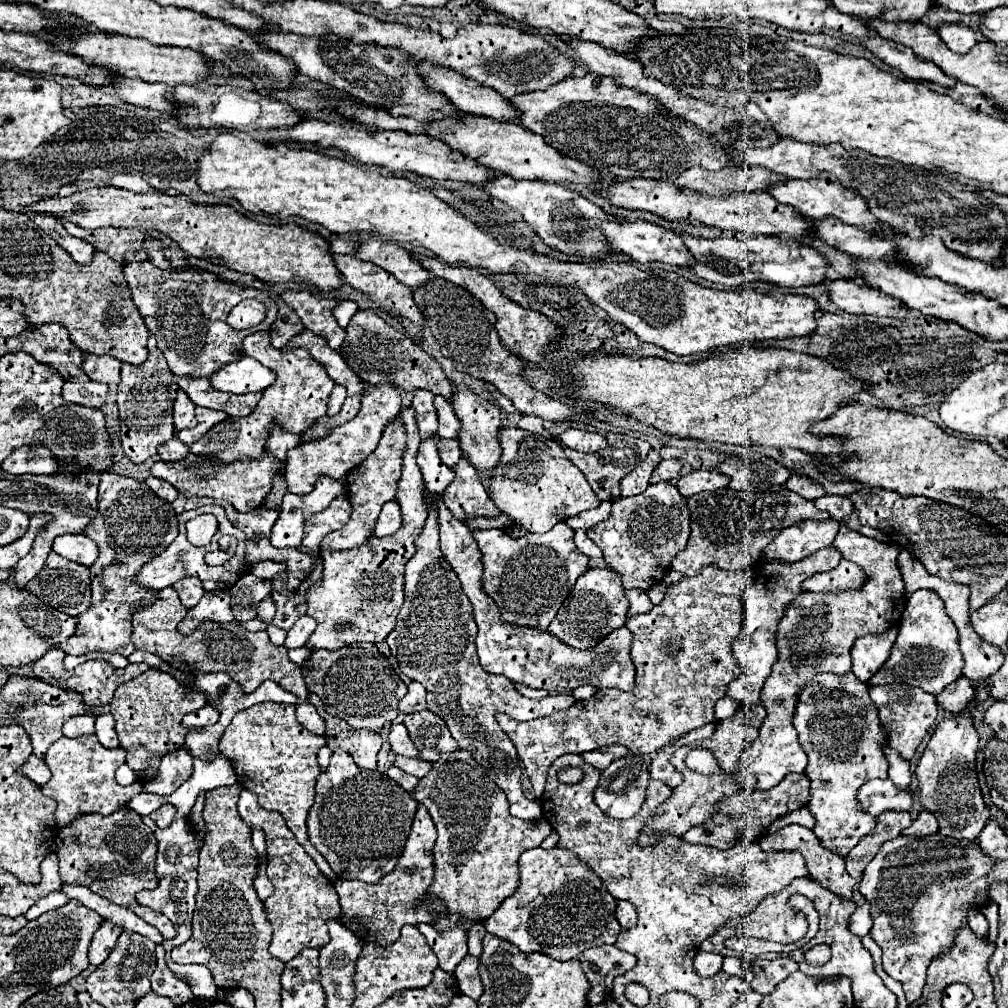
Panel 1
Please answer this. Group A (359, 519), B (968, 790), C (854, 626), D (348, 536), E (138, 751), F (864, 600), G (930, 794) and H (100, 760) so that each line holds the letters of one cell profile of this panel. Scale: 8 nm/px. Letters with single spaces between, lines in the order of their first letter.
A D
B G
C F
E
H

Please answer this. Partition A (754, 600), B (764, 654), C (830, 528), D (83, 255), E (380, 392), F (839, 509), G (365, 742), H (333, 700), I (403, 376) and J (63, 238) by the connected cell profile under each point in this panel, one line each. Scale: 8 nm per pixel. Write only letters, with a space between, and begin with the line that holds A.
A B
C
D J
E
F
G
H
I

